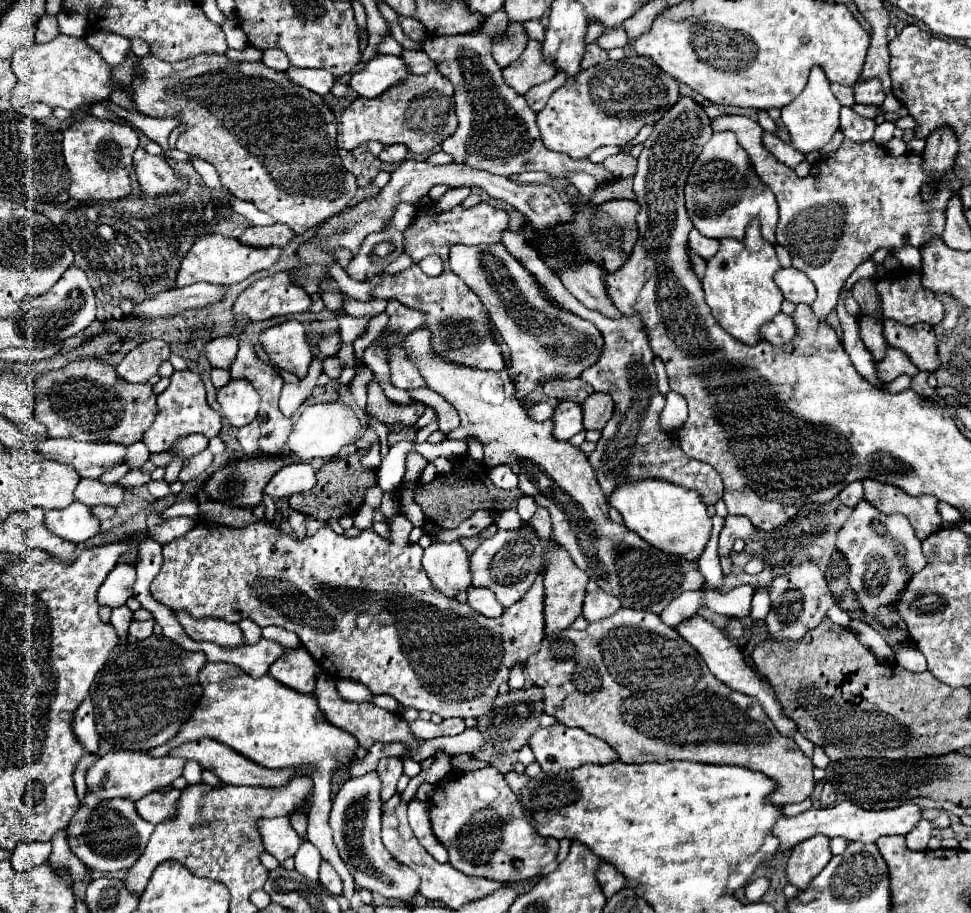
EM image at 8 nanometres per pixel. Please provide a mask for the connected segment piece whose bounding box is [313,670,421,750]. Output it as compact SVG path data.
M317 670L315 682L317 682L317 686L315 686L313 694L317 698L317 706L323 710L325 720L331 722L333 726L353 734L355 740L359 742L359 746L363 746L365 750L371 748L375 742L403 742L409 746L409 750L417 750L421 746L421 740L417 740L409 732L409 724L401 714L387 712L387 710L375 706L373 702L349 702L349 700L345 700L337 692L337 682L329 674L325 674L323 670Z

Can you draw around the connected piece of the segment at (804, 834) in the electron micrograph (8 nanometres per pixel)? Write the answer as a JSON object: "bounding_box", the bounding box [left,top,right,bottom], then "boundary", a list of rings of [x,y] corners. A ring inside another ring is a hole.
{"bounding_box":[763,802,921,864],"boundary":[[[839,802],[837,806],[831,808],[809,808],[807,812],[793,816],[793,818],[779,818],[777,824],[773,826],[773,836],[779,838],[781,846],[777,850],[777,854],[773,854],[773,858],[765,858],[763,864],[771,864],[777,856],[787,854],[789,850],[793,850],[799,842],[823,834],[827,838],[845,838],[845,840],[859,840],[859,842],[875,842],[879,836],[887,836],[887,834],[907,834],[913,830],[913,826],[919,822],[921,818],[921,808],[915,804],[903,804],[899,808],[893,810],[863,810],[857,804],[851,802]]]}

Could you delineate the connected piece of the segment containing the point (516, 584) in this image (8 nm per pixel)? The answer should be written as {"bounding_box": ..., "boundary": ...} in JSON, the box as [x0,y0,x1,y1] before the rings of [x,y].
{"bounding_box":[471,526,543,606],"boundary":[[[523,526],[513,532],[497,532],[493,538],[483,540],[481,546],[471,554],[471,586],[483,586],[497,594],[497,600],[503,606],[513,606],[523,594],[529,590],[537,576],[537,568],[543,560],[543,542],[531,530],[531,526]]]}

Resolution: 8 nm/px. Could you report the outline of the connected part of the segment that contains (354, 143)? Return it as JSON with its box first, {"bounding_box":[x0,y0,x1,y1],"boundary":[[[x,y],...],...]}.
{"bounding_box":[341,70,457,154],"boundary":[[[437,70],[423,76],[409,74],[401,86],[391,86],[385,90],[385,94],[381,94],[381,98],[369,100],[359,96],[341,116],[343,146],[347,150],[353,150],[369,140],[377,140],[383,144],[403,144],[409,148],[409,152],[423,154],[437,148],[455,130],[457,116],[453,106],[453,86]]]}

